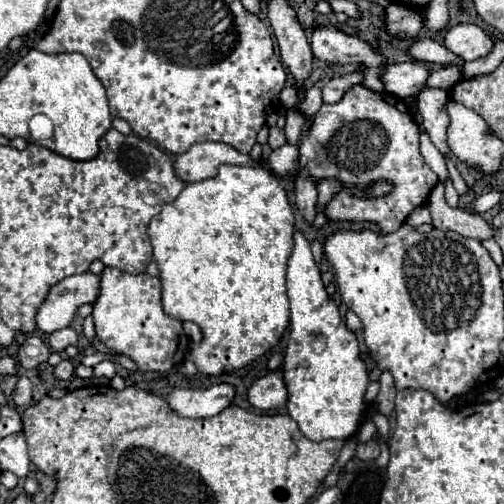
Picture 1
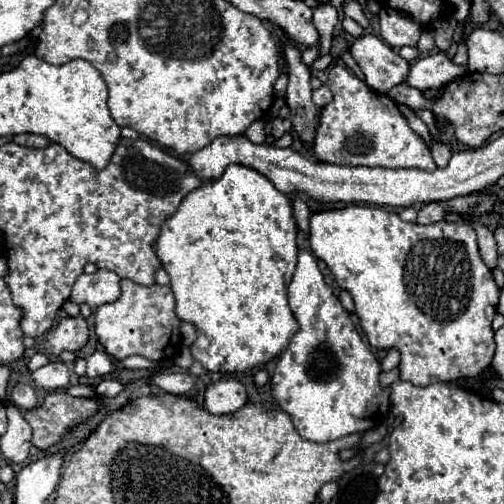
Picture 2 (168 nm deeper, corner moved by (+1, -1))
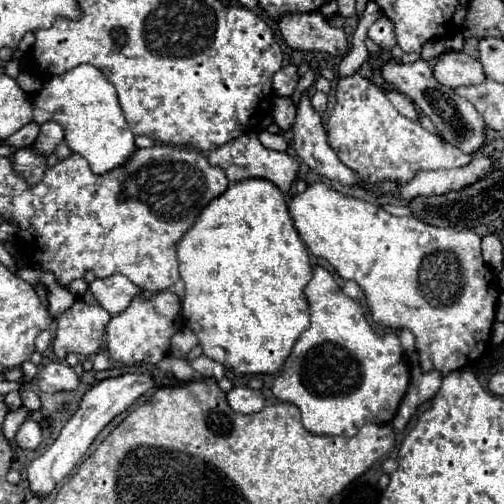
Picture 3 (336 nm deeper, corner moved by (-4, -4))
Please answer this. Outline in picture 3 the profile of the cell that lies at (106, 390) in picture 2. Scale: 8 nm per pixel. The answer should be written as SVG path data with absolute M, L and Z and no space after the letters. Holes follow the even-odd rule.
M122 374L122 376L116 376L116 378L106 378L100 384L92 386L82 396L82 402L80 402L78 410L64 424L64 428L60 430L60 434L54 440L54 444L48 446L48 450L42 456L38 456L34 462L30 462L30 466L28 466L28 482L30 482L32 492L36 496L48 496L50 490L60 480L64 480L70 474L70 470L78 464L78 460L86 454L88 446L94 442L94 438L100 434L100 430L114 416L122 414L128 406L132 406L152 386L154 386L152 376L146 376L146 374Z

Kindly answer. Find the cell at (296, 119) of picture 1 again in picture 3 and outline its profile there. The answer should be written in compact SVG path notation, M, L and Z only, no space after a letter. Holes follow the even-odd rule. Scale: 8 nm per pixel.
M258 130L256 132L258 134L258 140L266 146L266 148L270 148L270 150L278 150L278 152L284 152L286 150L286 140L282 138L282 134L270 134L268 130Z

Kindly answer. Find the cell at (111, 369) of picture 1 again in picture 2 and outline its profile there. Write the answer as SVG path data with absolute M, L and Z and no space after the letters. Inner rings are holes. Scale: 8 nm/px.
M97 351L87 359L87 377L95 379L95 377L105 377L113 371L113 363L109 359L107 353Z

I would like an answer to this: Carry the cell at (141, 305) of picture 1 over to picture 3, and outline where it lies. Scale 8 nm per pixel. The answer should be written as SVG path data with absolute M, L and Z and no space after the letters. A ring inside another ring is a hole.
M164 290L148 300L140 294L134 298L128 310L114 316L106 326L108 354L112 360L122 364L136 364L136 362L158 364L162 358L166 358L170 338L180 326L182 326L182 304L174 292Z

